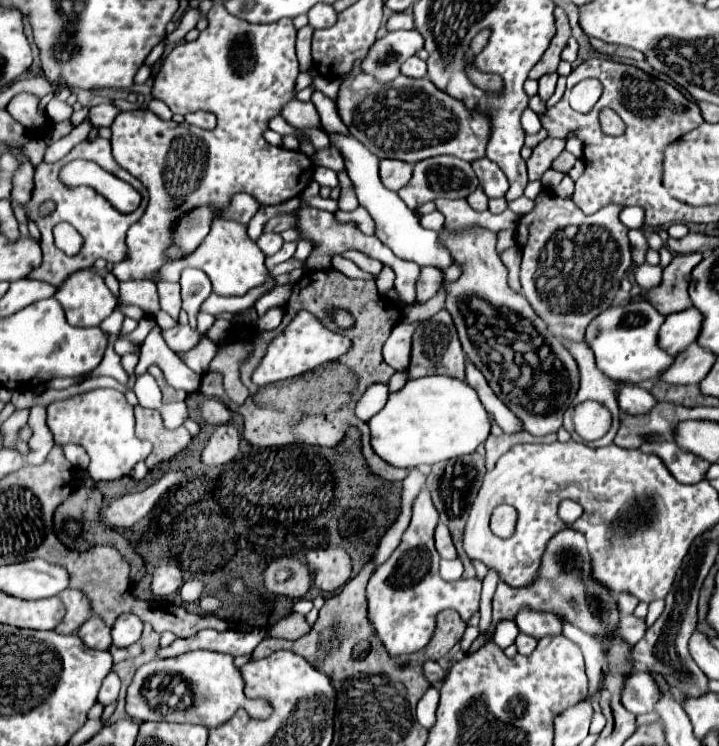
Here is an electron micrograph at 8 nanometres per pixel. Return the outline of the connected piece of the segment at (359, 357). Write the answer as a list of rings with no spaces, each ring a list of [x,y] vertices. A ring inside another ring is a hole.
[[[317,270],[317,272],[309,272],[305,274],[295,286],[293,286],[293,292],[291,292],[291,298],[287,302],[287,314],[282,319],[280,326],[272,331],[258,333],[256,330],[252,330],[251,327],[239,326],[234,331],[234,339],[239,341],[255,342],[255,350],[248,358],[250,363],[250,376],[256,369],[255,360],[259,358],[259,363],[263,358],[265,348],[269,346],[269,342],[280,334],[295,314],[299,314],[299,310],[307,310],[311,314],[315,314],[315,318],[318,318],[322,324],[331,331],[338,333],[349,334],[349,338],[353,340],[353,350],[349,354],[343,356],[343,364],[357,376],[355,380],[359,382],[359,388],[363,392],[363,384],[367,382],[369,384],[375,384],[375,382],[387,382],[391,378],[391,374],[395,372],[391,366],[387,366],[381,358],[381,346],[383,342],[387,340],[391,328],[399,322],[401,318],[401,308],[395,308],[393,304],[387,304],[381,302],[379,298],[379,292],[375,288],[375,282],[373,280],[351,280],[347,278],[345,274],[341,274],[339,270]],[[327,306],[341,306],[341,308],[347,308],[351,310],[353,318],[355,318],[355,326],[349,330],[339,329],[333,322],[329,314],[325,314],[325,308]]]

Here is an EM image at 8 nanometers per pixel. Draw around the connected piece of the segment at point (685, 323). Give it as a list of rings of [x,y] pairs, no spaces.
[[[687,308],[677,314],[669,314],[659,328],[659,348],[677,356],[699,336],[703,316],[695,308]]]

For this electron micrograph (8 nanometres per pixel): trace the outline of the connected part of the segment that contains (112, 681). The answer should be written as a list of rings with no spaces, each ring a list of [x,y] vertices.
[[[111,672],[103,680],[103,686],[99,690],[99,702],[109,704],[109,702],[117,700],[117,694],[119,694],[119,676],[115,672]]]

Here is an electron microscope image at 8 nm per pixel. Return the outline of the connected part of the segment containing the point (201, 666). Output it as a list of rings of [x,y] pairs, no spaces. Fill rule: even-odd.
[[[195,650],[195,652],[185,652],[177,658],[167,658],[167,660],[153,660],[143,664],[129,690],[127,690],[127,714],[135,720],[135,722],[189,722],[189,724],[201,724],[207,728],[219,726],[225,720],[229,720],[241,706],[245,706],[245,694],[243,694],[243,680],[239,674],[239,668],[233,666],[233,656],[227,654],[219,654],[219,652],[209,652],[209,650]],[[155,674],[171,674],[171,676],[181,676],[187,686],[193,692],[193,704],[185,710],[169,710],[167,714],[159,714],[153,708],[149,708],[149,704],[145,702],[143,696],[143,686],[145,682],[155,676]]]

